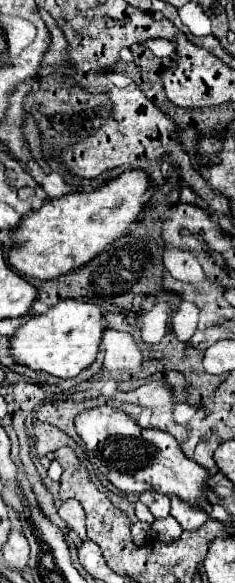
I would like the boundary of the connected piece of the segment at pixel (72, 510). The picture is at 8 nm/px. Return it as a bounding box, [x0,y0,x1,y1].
[59,499,87,539]

